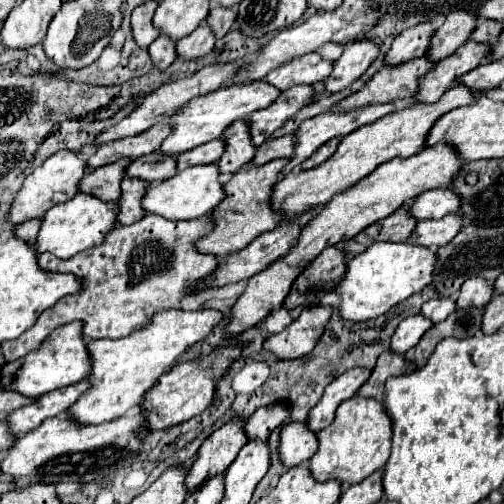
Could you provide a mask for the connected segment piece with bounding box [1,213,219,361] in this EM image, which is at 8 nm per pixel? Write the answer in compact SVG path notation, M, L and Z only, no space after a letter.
M147 213L141 221L129 227L117 225L105 237L103 245L78 253L67 261L51 253L41 253L39 265L43 269L73 273L83 279L85 289L67 295L49 307L37 319L33 329L23 333L19 339L3 341L1 349L5 361L21 359L39 349L39 345L43 345L59 325L67 325L75 319L85 323L83 335L87 339L119 339L149 325L153 315L161 309L181 309L181 299L219 267L219 257L199 253L195 247L195 243L213 227L213 217L203 217L199 221L167 221L165 217Z

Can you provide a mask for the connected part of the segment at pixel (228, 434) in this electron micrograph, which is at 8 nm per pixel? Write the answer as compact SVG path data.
M231 419L227 425L221 429L213 431L203 445L197 451L197 459L187 471L185 477L185 487L189 493L193 493L207 477L215 477L223 473L237 457L241 447L247 443L245 431L243 431L243 421Z

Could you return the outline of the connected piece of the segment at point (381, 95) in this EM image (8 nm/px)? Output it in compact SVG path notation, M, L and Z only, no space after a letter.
M417 57L405 61L403 65L385 65L375 73L375 77L357 93L343 99L337 105L337 111L349 111L357 107L365 107L369 103L383 101L399 101L409 103L419 91L419 77L425 77L437 63L425 57Z

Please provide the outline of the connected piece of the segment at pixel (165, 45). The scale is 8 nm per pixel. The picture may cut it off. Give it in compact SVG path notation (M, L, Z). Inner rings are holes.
M159 35L151 45L149 45L149 55L151 55L151 61L157 69L165 71L173 61L175 61L175 43L167 37L167 35Z

